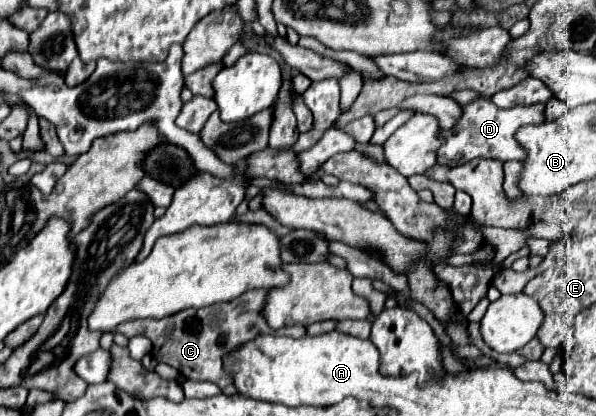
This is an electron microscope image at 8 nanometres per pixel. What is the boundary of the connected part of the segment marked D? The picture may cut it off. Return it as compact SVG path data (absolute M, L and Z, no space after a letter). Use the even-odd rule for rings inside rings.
M477 99L469 105L465 105L465 115L461 117L461 123L453 127L453 131L445 131L445 143L439 147L437 163L441 165L461 165L475 157L491 157L499 161L511 161L511 159L525 159L527 151L519 145L515 139L515 133L523 125L541 125L545 123L545 105L535 103L527 107L513 107L513 109L497 109L493 107L491 99Z

